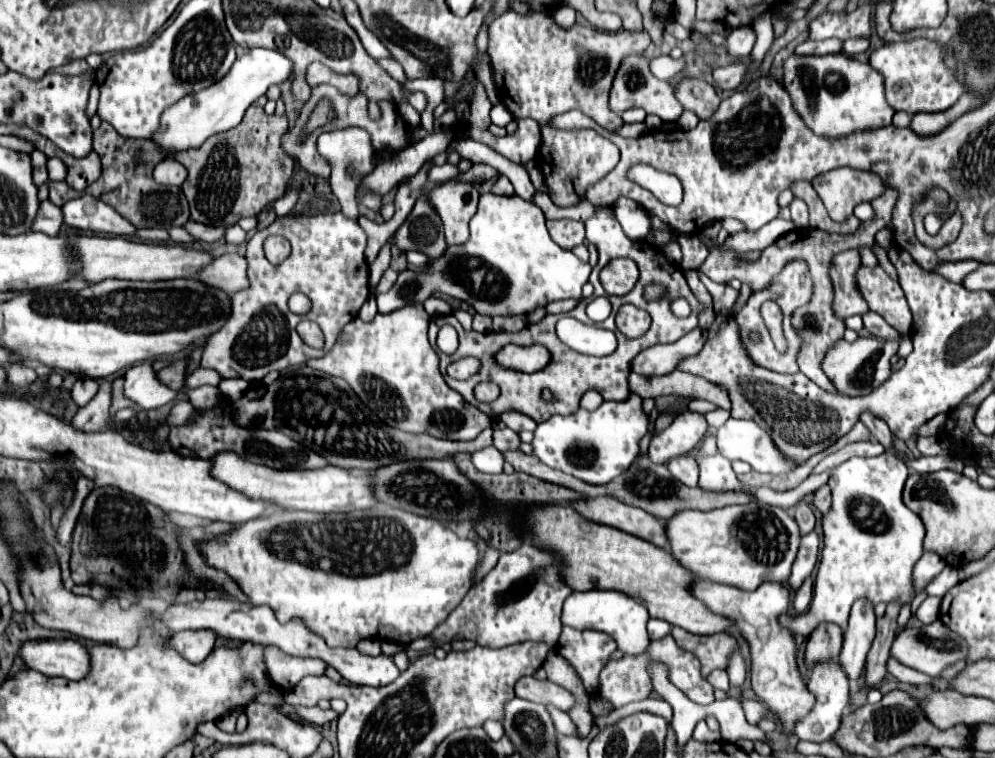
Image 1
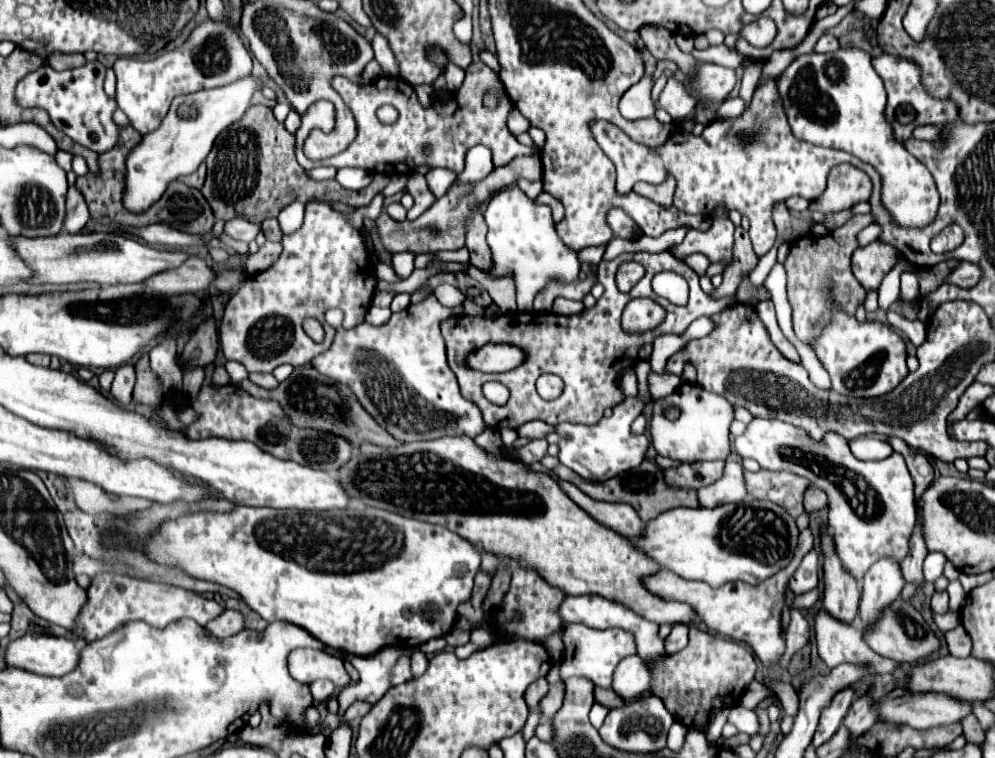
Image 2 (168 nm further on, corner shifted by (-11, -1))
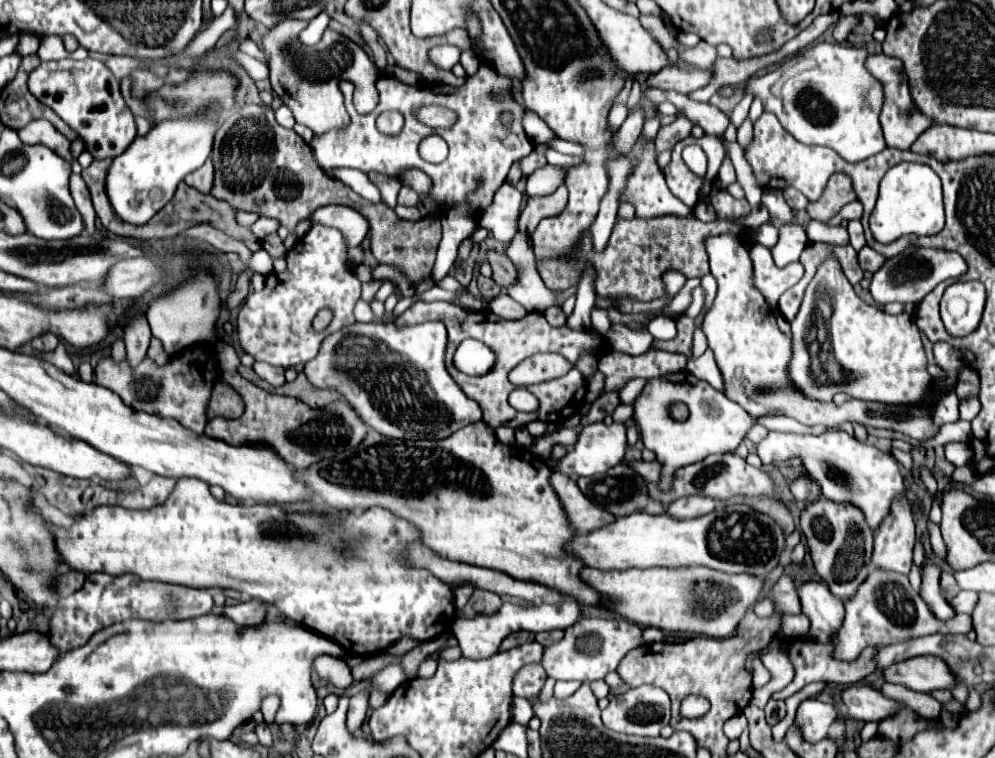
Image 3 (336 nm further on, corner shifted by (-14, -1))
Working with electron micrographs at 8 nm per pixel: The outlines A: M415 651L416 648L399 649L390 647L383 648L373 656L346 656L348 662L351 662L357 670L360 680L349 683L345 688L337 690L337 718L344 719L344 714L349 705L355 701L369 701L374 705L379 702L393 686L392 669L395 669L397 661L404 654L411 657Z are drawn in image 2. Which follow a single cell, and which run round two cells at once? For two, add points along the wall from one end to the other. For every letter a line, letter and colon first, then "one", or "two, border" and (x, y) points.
A: one

